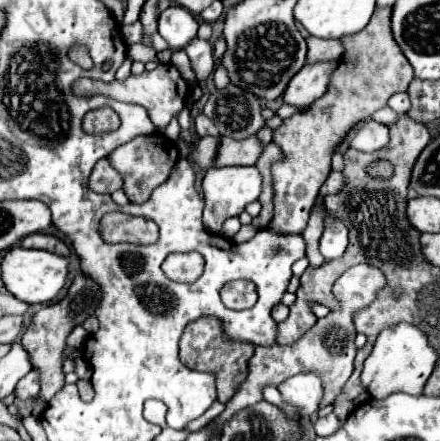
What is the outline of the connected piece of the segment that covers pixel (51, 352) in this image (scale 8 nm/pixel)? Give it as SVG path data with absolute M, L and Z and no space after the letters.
M82 273L82 275L78 275L74 279L72 287L68 289L68 295L62 301L58 301L54 305L48 305L48 307L40 309L34 315L28 331L22 335L22 345L30 353L34 369L42 371L42 377L40 377L40 397L44 401L50 401L64 387L62 355L64 355L64 349L66 349L66 339L68 339L70 331L76 325L82 325L88 317L92 317L96 313L100 297L102 297L102 289L98 285L94 285L94 279L90 279L88 275Z

